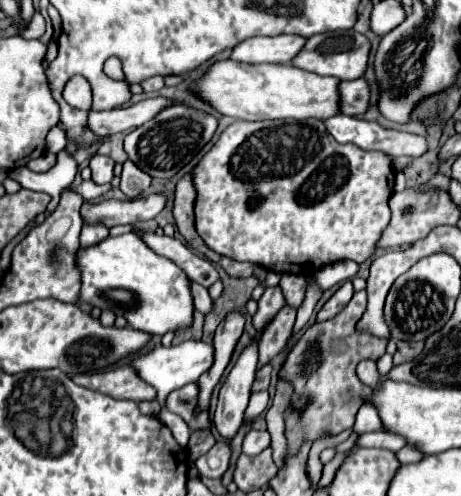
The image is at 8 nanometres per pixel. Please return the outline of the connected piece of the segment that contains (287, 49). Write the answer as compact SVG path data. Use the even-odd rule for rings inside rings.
M276 35L276 37L256 37L234 47L232 59L240 63L260 65L260 63L290 63L306 45L300 35Z

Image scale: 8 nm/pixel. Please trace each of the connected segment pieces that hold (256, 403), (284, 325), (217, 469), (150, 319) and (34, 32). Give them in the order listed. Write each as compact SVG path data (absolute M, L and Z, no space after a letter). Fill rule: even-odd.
M262 391L262 393L254 393L250 397L250 403L248 403L248 409L246 409L246 419L254 419L258 417L264 409L266 409L266 403L268 403L268 391Z
M284 305L276 313L276 317L268 323L268 327L260 333L260 339L258 339L260 363L258 363L258 367L266 365L274 355L278 355L286 347L288 339L292 337L294 321L296 321L296 309L290 305Z
M216 443L206 455L196 459L196 467L202 473L202 477L220 479L230 463L230 447L228 443Z
M126 233L120 237L108 237L92 249L80 249L76 263L82 273L82 297L80 301L92 307L112 309L116 315L124 315L130 327L164 335L168 331L186 329L194 321L194 301L192 301L192 279L168 257L156 255L148 245L144 245L136 233ZM112 291L130 291L132 299L122 303L112 299Z
M34 11L32 19L30 19L30 25L28 25L28 29L22 33L22 37L26 37L26 39L38 39L38 37L44 33L44 29L46 29L44 17L40 15L40 11Z

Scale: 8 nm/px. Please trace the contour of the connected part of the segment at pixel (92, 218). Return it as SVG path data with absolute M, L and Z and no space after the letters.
M148 195L148 197L138 197L138 199L104 199L100 203L86 201L82 205L80 213L82 213L82 221L88 223L88 225L94 225L94 223L104 223L106 227L124 225L124 223L134 225L136 221L154 219L164 209L164 203L166 203L166 199L162 195Z

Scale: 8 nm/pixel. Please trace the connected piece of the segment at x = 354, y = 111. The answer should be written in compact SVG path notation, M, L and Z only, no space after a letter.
M364 77L354 81L342 81L340 83L340 111L344 115L360 115L368 111L370 105L370 85Z

